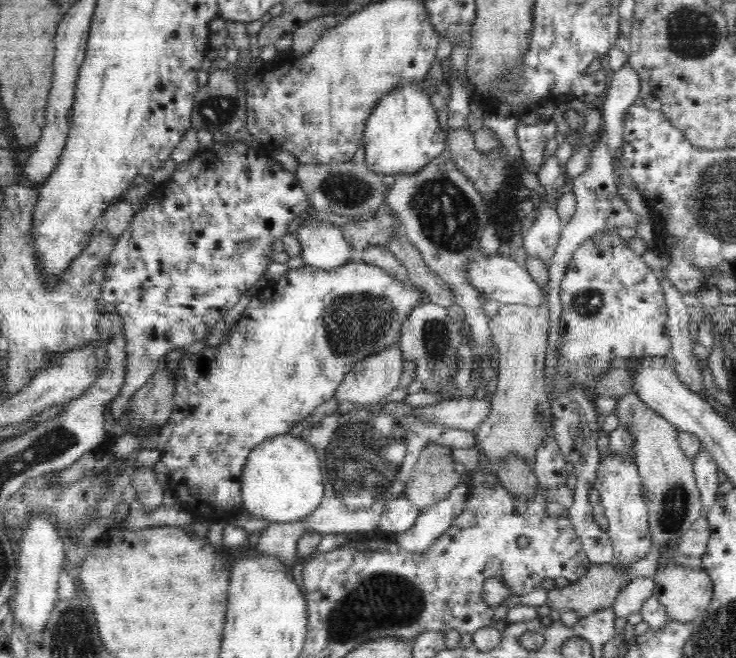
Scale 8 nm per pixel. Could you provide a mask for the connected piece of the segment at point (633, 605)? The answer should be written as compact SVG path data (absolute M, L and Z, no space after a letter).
M648 576L633 578L617 595L613 610L618 617L627 618L633 613L641 613L641 609L653 596L655 581Z

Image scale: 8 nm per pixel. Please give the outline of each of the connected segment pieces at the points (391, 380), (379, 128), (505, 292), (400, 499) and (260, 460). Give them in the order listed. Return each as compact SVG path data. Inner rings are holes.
M400 346L391 347L390 349L380 352L378 355L366 356L362 360L358 360L352 371L346 375L342 382L338 385L334 398L338 402L351 402L357 407L364 408L365 406L380 402L384 397L387 397L392 390L396 389L400 380L400 375L404 370L404 360Z
M404 84L382 99L366 121L363 134L365 163L376 174L411 175L448 149L447 132L422 84Z
M479 251L474 260L470 262L470 268L466 272L466 277L470 279L470 283L478 289L478 292L482 292L488 300L496 300L501 305L504 304L523 304L524 306L542 306L544 304L544 291L542 287L536 284L536 281L532 279L526 266L518 264L508 254L494 253L484 257L482 252Z
M400 494L384 502L378 530L390 534L407 531L412 528L421 511L406 498L406 495Z
M280 435L265 440L248 455L241 474L242 510L271 523L288 523L310 516L324 496L317 450L300 436Z

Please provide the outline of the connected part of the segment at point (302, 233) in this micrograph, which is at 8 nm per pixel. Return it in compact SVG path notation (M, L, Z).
M308 219L298 228L297 239L301 246L301 257L305 264L319 269L332 270L356 257L349 242L344 240L341 227L334 225L334 223Z

